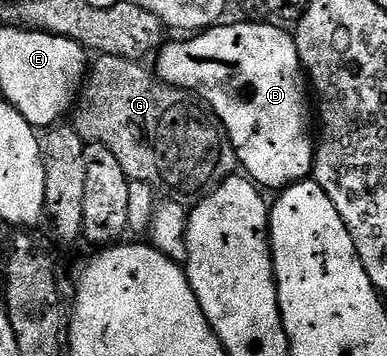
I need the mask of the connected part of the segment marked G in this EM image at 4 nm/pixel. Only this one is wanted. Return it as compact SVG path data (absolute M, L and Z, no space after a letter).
M99 55L95 60L98 61L95 64L93 61L85 73L84 83L73 105L72 127L87 144L108 146L130 181L144 182L155 190L167 188L171 197L182 202L197 202L207 190L239 171L238 156L225 128L198 97L191 96L183 88L163 84L151 69L149 72L145 68L145 63L123 56Z

